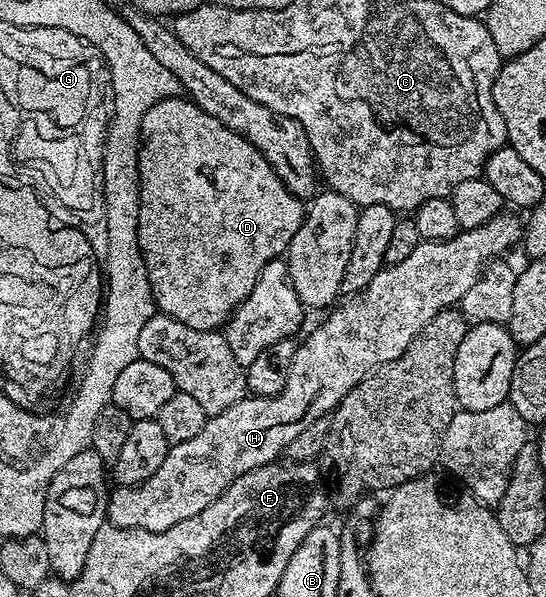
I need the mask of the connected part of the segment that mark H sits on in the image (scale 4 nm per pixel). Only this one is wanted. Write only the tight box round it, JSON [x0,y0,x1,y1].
[107,211,525,533]

